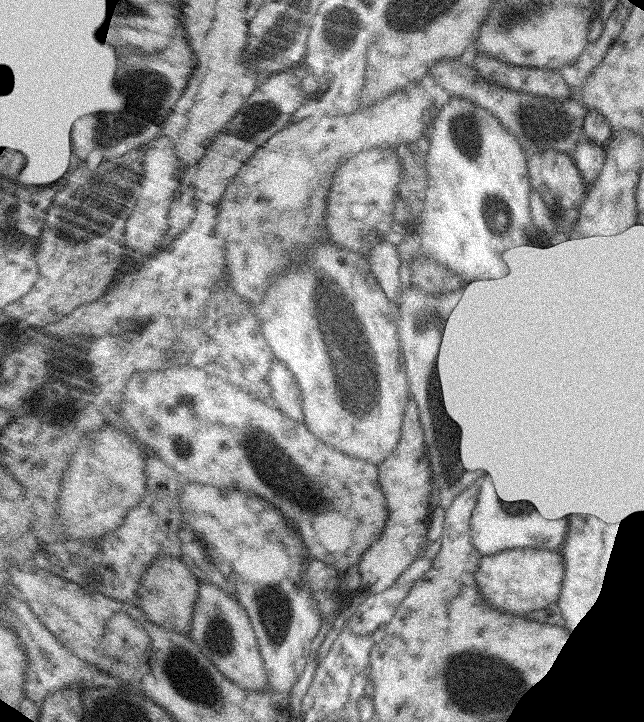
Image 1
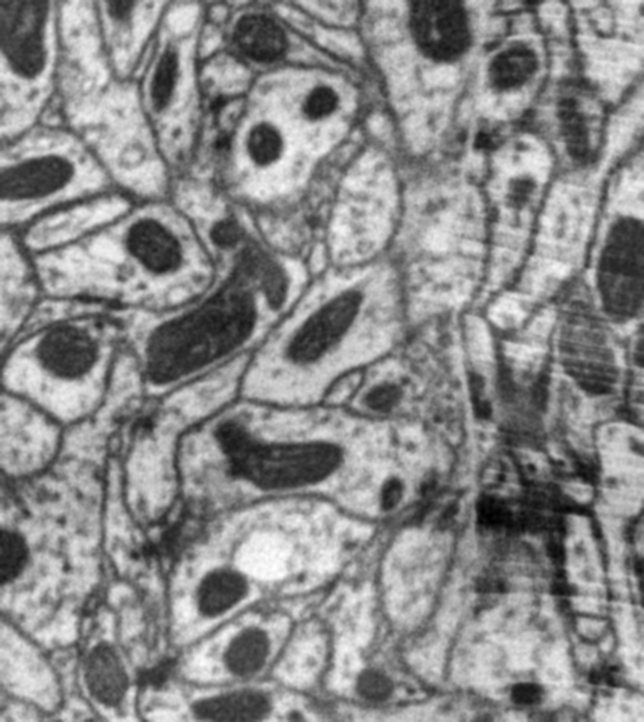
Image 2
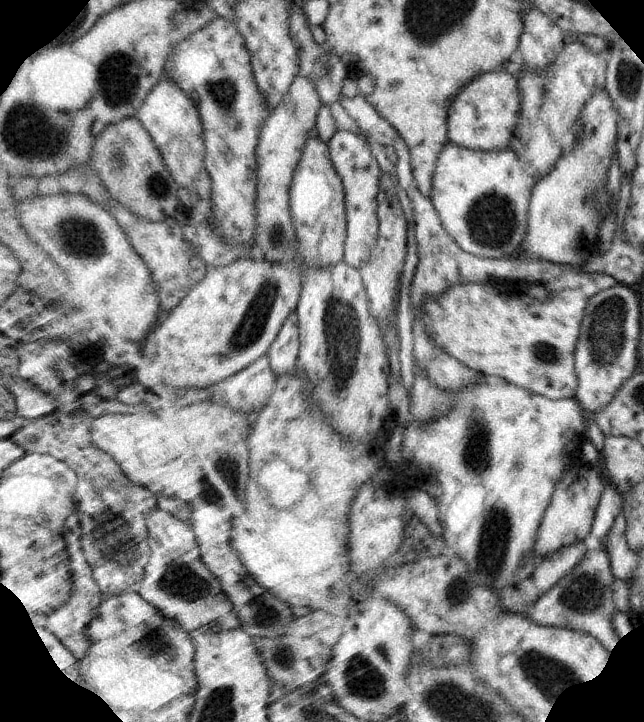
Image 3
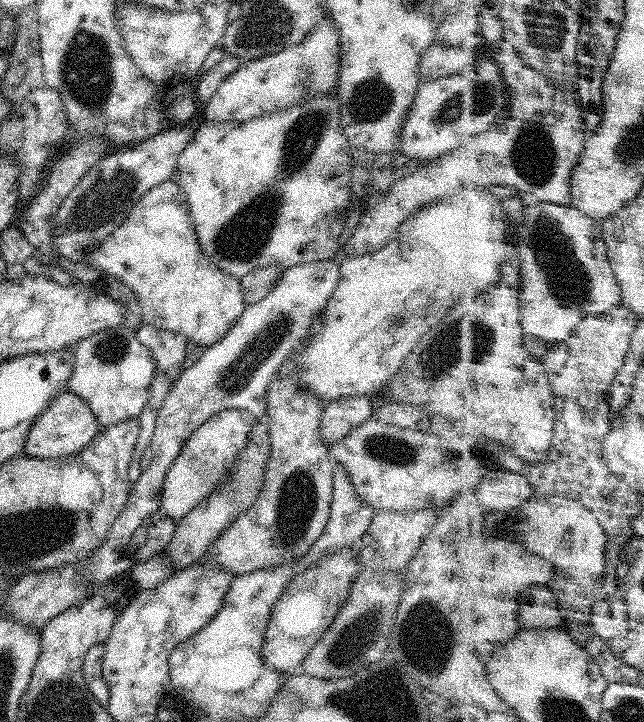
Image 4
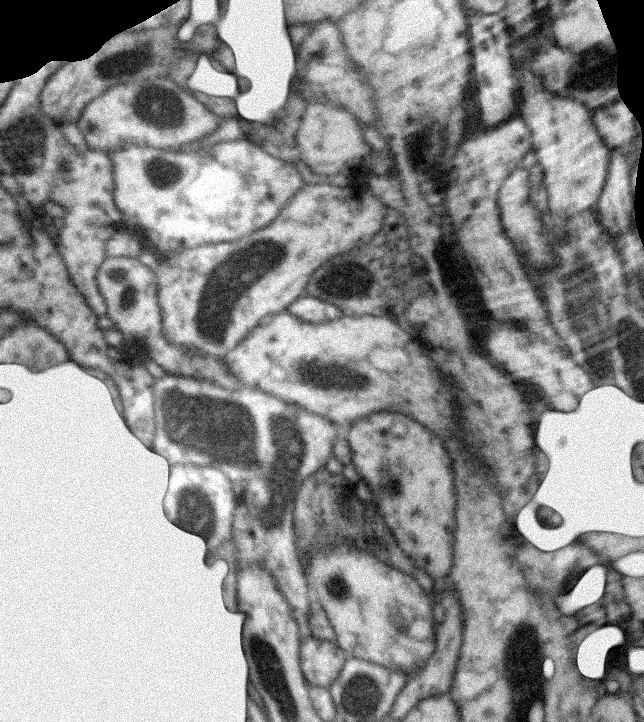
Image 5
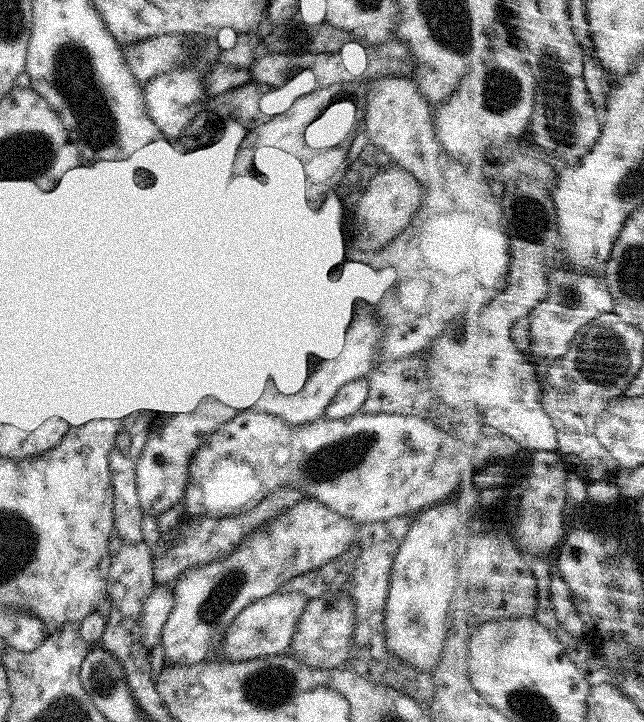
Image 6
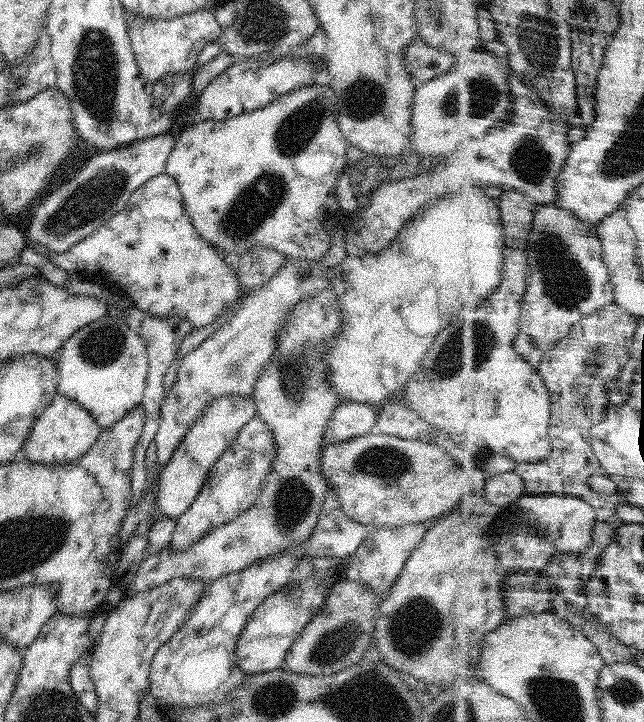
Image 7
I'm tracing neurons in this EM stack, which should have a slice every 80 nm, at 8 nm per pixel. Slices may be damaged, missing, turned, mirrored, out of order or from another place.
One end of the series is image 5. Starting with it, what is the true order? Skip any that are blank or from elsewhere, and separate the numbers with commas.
5, 2, 1, 6, 3, 7, 4

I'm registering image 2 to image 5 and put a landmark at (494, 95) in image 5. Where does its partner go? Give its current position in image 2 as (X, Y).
(571, 539)

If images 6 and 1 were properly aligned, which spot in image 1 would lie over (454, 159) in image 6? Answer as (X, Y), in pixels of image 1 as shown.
(338, 118)

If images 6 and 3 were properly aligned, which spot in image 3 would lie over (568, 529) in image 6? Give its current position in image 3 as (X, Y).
(18, 384)

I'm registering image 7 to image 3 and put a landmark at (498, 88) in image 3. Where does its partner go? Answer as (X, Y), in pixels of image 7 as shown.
(28, 448)

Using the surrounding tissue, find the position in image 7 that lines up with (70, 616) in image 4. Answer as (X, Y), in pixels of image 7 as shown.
(62, 624)

